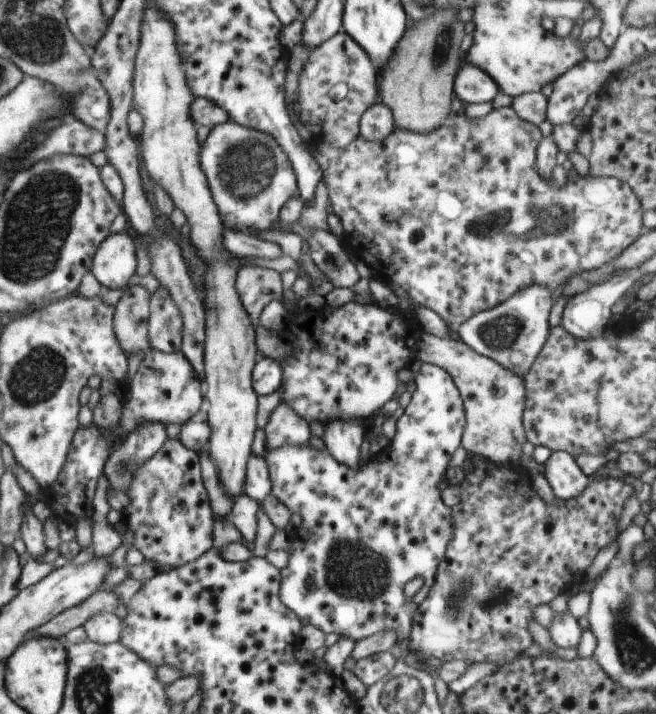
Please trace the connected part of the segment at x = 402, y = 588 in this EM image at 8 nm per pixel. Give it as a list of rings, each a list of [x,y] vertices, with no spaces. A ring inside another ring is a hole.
[[[422,363],[420,371],[415,374],[414,382],[416,383],[416,388],[412,393],[410,403],[404,409],[404,413],[398,417],[394,438],[381,452],[369,458],[370,464],[368,466],[362,466],[358,470],[346,468],[344,464],[340,464],[339,460],[334,460],[334,456],[326,449],[317,450],[312,445],[282,446],[282,448],[276,448],[272,452],[264,453],[264,460],[267,461],[267,466],[270,469],[271,493],[276,499],[287,505],[291,509],[292,514],[298,513],[302,518],[302,524],[298,527],[300,538],[293,542],[290,541],[288,566],[280,570],[283,575],[282,587],[279,593],[280,600],[299,616],[304,625],[314,625],[322,630],[325,635],[335,632],[341,637],[359,641],[379,632],[388,632],[390,630],[390,632],[396,632],[398,643],[407,640],[412,634],[414,614],[418,612],[418,606],[430,594],[431,588],[435,586],[438,565],[442,562],[448,543],[452,540],[452,504],[448,504],[448,500],[444,500],[444,488],[440,488],[440,481],[445,480],[444,476],[448,469],[448,464],[450,464],[450,458],[461,445],[464,427],[466,426],[463,400],[450,374],[438,365]],[[416,577],[422,577],[424,584],[414,594],[414,598],[408,602],[406,584]]]

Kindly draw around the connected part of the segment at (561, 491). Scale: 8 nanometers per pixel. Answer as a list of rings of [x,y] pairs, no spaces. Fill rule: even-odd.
[[[552,451],[544,467],[543,475],[552,492],[562,500],[576,498],[592,481],[591,477],[580,470],[575,457],[564,451]]]

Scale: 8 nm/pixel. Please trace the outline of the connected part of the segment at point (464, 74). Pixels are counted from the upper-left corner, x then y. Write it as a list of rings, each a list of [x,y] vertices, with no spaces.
[[[470,63],[460,68],[455,87],[458,97],[468,104],[491,102],[499,91],[499,85],[489,73]]]

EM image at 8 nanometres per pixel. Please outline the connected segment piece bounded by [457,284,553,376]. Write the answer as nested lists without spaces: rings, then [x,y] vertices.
[[[532,284],[523,291],[516,292],[506,302],[479,312],[460,325],[457,328],[459,340],[471,345],[482,356],[499,361],[518,376],[524,376],[540,354],[550,334],[549,314],[553,305],[552,293],[546,286],[538,284]]]

